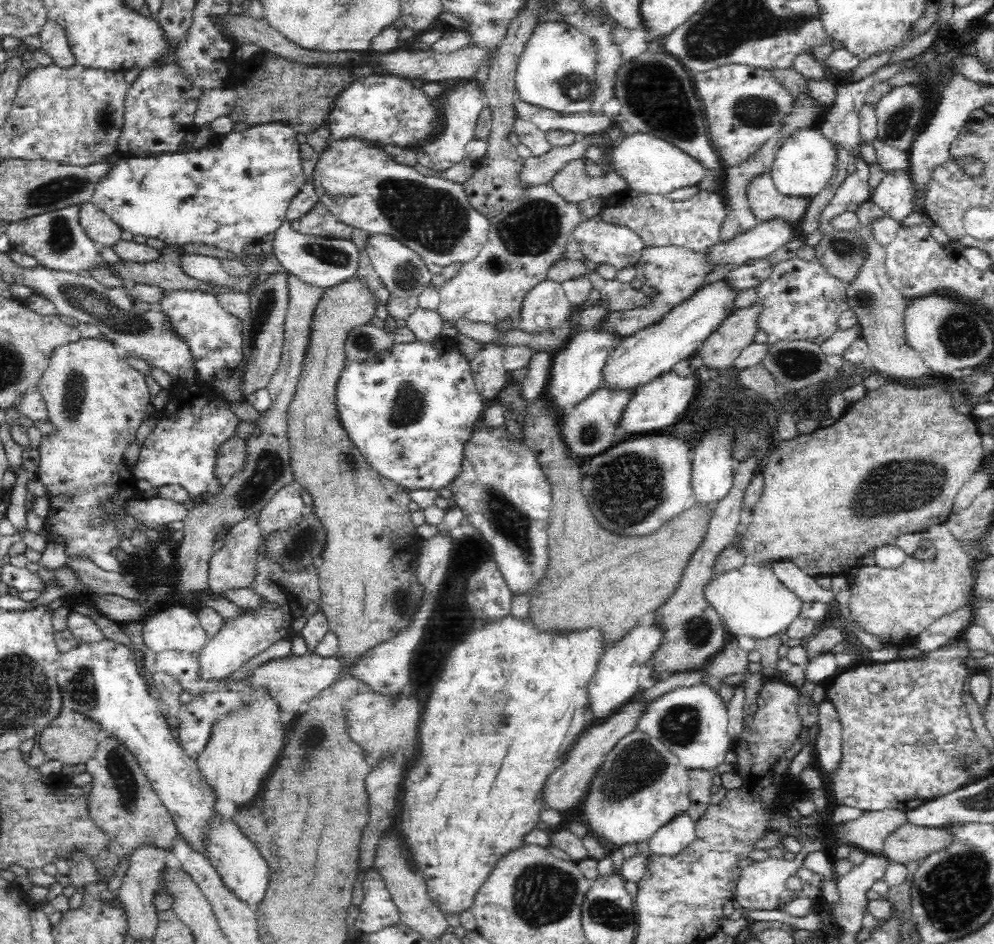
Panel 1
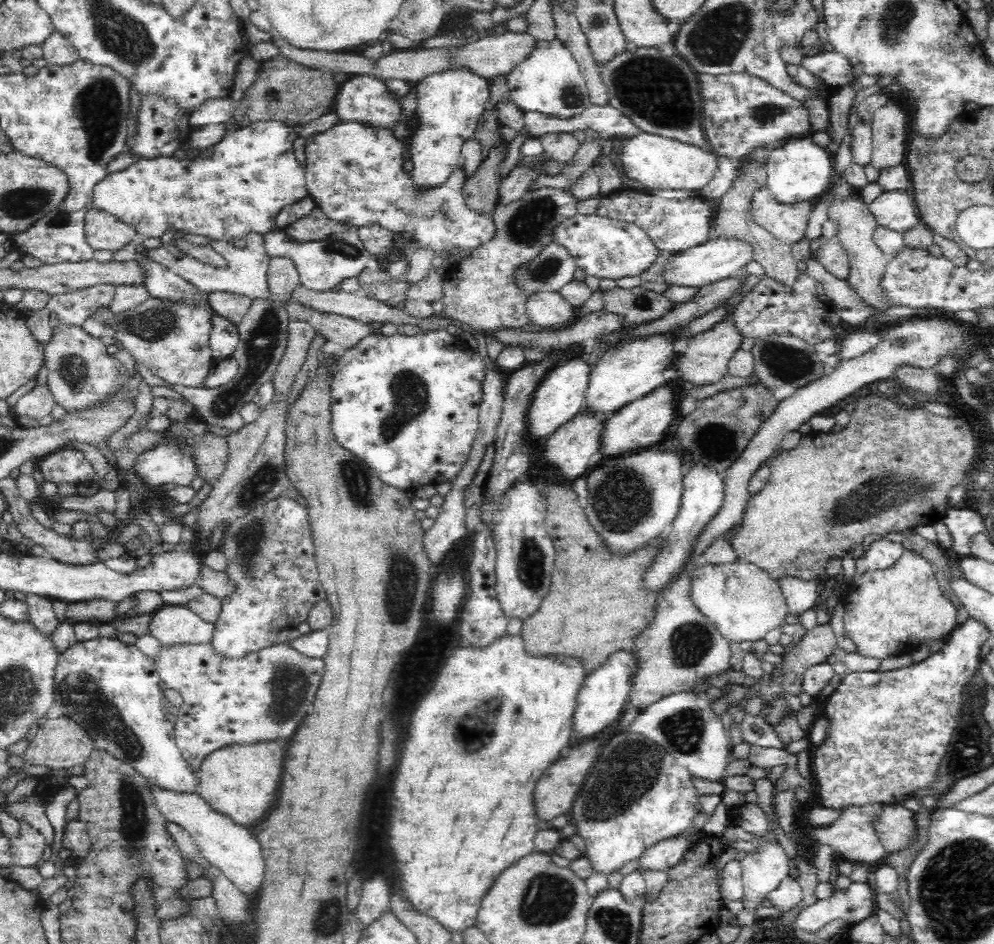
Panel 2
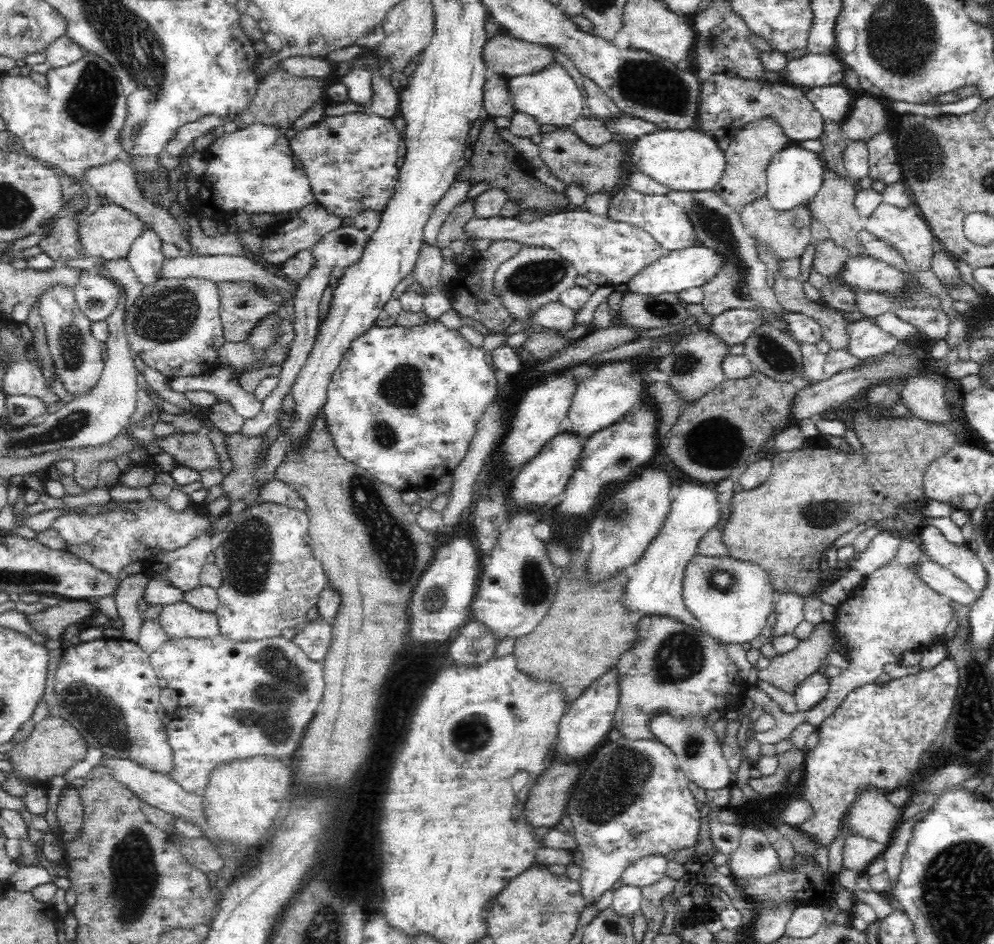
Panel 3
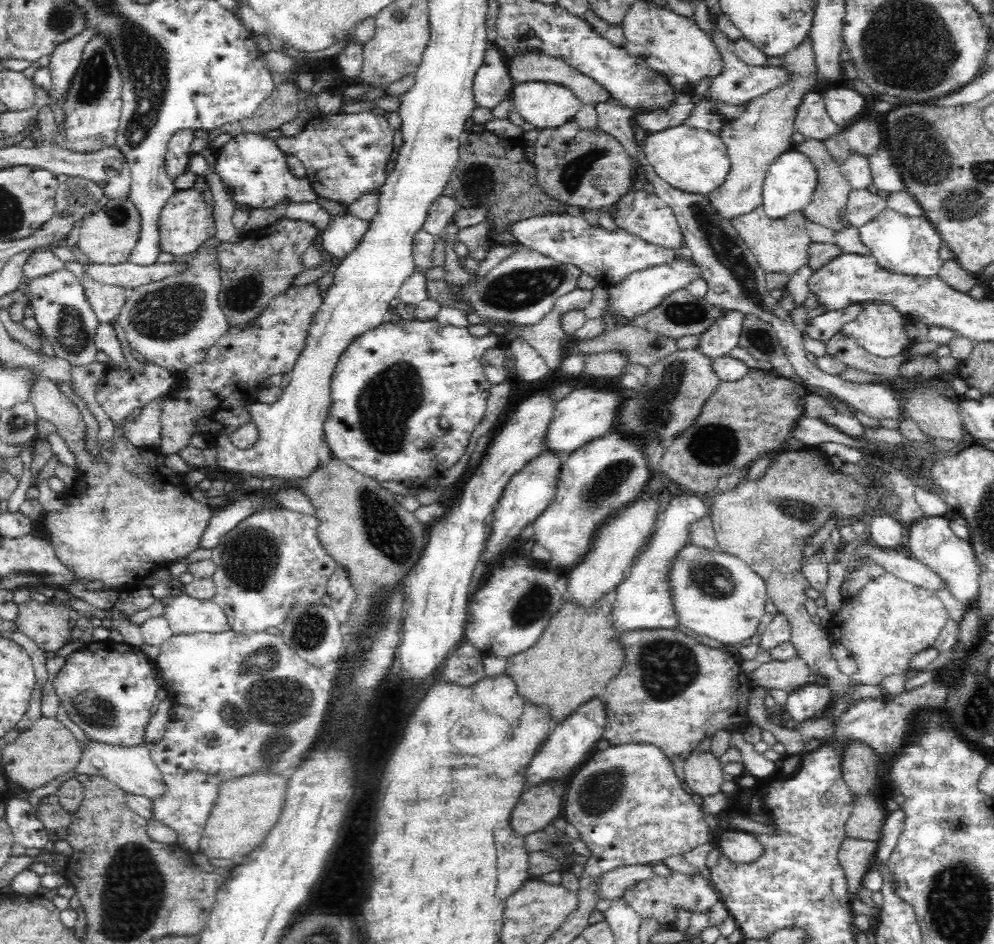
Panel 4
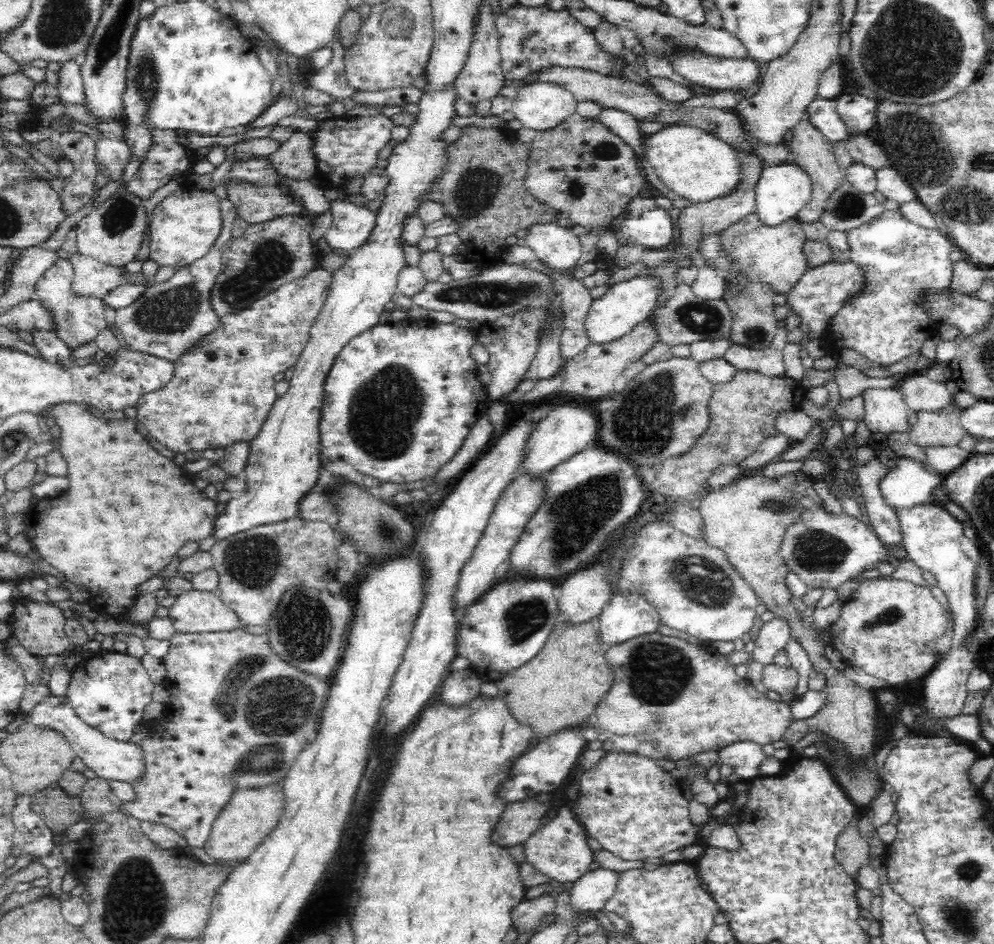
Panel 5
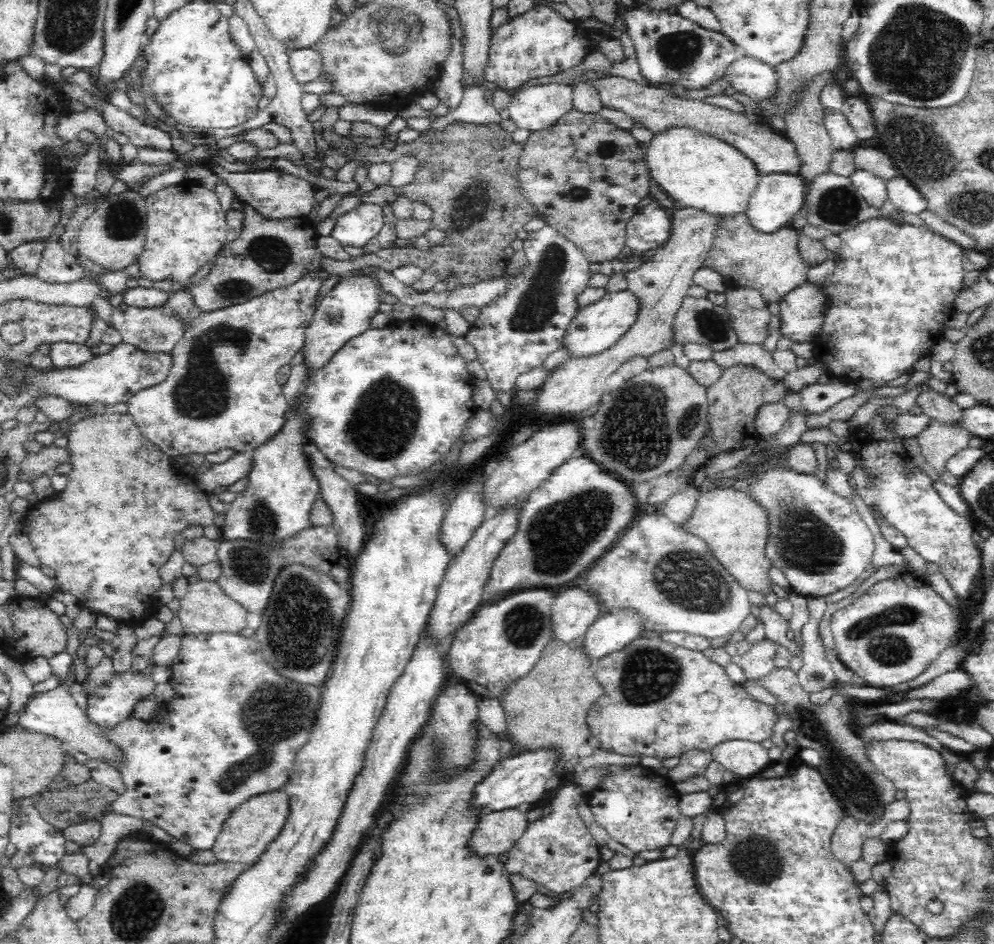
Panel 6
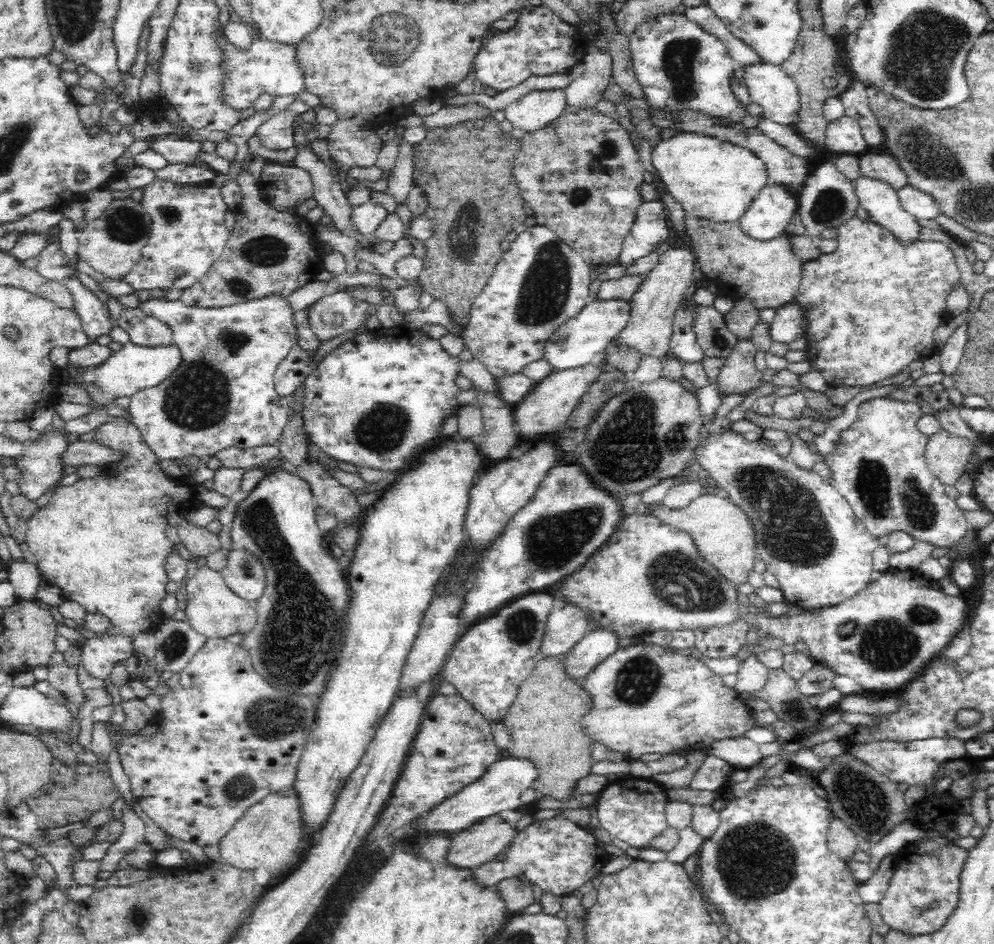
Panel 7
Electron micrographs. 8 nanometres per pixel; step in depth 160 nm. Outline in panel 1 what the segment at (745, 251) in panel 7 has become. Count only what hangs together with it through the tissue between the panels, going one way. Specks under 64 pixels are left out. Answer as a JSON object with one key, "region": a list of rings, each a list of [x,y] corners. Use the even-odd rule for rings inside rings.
{"region":[[[770,172],[754,180],[748,195],[751,212],[758,224],[781,221],[788,227],[798,228],[809,205],[806,198],[782,197],[776,191]]]}

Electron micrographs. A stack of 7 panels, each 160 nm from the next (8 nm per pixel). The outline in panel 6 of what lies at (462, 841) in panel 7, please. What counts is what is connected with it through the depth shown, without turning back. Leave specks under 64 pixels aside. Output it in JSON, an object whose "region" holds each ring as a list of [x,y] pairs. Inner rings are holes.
{"region":[[[526,808],[509,809],[480,816],[467,838],[467,852],[484,858],[508,852],[529,823]]]}

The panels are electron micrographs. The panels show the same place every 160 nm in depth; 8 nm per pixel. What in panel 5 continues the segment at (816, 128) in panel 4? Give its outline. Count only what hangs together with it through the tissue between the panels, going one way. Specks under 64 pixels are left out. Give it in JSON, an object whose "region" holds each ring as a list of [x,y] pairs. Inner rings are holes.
{"region":[[[815,98],[806,110],[810,113],[813,125],[833,143],[846,141],[852,136],[836,109],[836,101]]]}

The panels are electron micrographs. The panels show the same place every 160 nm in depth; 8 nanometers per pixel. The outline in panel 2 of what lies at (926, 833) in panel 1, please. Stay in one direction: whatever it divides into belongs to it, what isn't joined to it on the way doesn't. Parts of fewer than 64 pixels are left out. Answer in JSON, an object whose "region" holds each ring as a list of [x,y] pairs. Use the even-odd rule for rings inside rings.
{"region":[[[899,804],[882,805],[882,814],[878,816],[874,829],[887,854],[892,854],[911,841],[915,829],[914,812]]]}

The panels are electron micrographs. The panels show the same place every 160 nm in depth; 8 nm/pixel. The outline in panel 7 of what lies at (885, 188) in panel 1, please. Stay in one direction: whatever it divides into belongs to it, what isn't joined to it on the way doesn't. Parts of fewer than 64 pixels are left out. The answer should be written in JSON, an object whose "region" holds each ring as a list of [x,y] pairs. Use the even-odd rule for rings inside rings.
{"region":[[[857,216],[850,218],[850,221],[844,222],[838,226],[837,234],[838,247],[832,254],[821,254],[818,259],[812,259],[802,266],[802,278],[799,289],[795,294],[793,302],[798,304],[798,308],[803,312],[806,318],[806,332],[803,338],[806,339],[807,345],[805,354],[814,368],[820,372],[822,378],[826,378],[826,384],[829,387],[837,386],[872,386],[876,382],[890,378],[902,370],[906,370],[913,360],[924,360],[929,354],[937,349],[933,345],[934,332],[947,323],[952,316],[946,310],[946,297],[952,290],[952,287],[961,282],[960,271],[956,266],[955,254],[941,241],[922,241],[914,242],[914,245],[906,247],[899,246],[886,230],[874,225],[872,222],[860,220]]]}

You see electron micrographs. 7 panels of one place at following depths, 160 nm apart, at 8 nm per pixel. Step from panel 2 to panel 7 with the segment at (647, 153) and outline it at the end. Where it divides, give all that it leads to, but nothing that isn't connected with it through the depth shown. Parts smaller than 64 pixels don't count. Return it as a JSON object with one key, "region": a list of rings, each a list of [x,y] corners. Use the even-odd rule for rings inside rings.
{"region":[[[675,132],[651,154],[661,182],[686,214],[716,224],[737,222],[768,183],[766,163],[750,149],[699,133]]]}

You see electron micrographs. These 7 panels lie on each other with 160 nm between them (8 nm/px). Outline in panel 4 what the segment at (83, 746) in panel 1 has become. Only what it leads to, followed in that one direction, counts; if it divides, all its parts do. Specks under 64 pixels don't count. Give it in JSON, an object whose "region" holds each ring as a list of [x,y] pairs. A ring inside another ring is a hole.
{"region":[[[55,717],[39,718],[28,730],[20,733],[14,742],[8,742],[1,753],[1,768],[5,777],[12,785],[27,792],[42,788],[65,772],[74,771],[81,759],[79,742]]]}

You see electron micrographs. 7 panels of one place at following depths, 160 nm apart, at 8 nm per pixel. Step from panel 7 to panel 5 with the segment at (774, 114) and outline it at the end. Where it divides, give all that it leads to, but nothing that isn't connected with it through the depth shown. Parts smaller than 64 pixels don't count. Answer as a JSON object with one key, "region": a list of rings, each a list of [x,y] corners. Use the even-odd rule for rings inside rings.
{"region":[[[678,52],[670,58],[674,71],[688,81],[715,90],[748,90],[759,85],[760,63],[752,57],[712,58]]]}

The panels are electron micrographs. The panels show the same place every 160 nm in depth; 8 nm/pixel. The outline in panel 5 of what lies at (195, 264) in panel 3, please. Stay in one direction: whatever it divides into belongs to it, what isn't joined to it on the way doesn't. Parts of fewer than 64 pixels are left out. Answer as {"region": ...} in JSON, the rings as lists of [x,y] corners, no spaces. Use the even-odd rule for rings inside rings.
{"region":[[[79,253],[70,254],[70,262],[74,268],[74,278],[70,285],[70,292],[74,296],[82,298],[94,297],[102,298],[113,288],[124,283],[146,283],[148,286],[154,284],[154,277],[146,281],[144,275],[121,276],[122,268],[102,265],[82,256]]]}

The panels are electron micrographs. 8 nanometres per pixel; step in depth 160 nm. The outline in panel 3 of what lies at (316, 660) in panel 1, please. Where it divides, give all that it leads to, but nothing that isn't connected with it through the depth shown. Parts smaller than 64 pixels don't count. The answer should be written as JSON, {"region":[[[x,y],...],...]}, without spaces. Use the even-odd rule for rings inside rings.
{"region":[[[222,633],[212,638],[168,639],[149,657],[158,677],[166,679],[168,688],[178,693],[179,708],[165,726],[173,754],[168,775],[190,794],[202,795],[213,770],[228,762],[258,756],[288,762],[286,758],[300,748],[327,686],[322,664],[312,662],[299,646],[282,635],[247,641],[236,641]]]}

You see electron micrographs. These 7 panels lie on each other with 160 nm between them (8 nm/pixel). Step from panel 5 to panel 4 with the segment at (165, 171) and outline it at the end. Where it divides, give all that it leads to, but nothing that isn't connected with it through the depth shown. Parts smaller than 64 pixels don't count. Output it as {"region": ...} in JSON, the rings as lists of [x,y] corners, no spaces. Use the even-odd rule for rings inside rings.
{"region":[[[177,130],[168,141],[165,152],[165,171],[170,179],[176,179],[188,169],[188,162],[191,158],[192,149],[190,144],[194,139],[194,130]]]}

